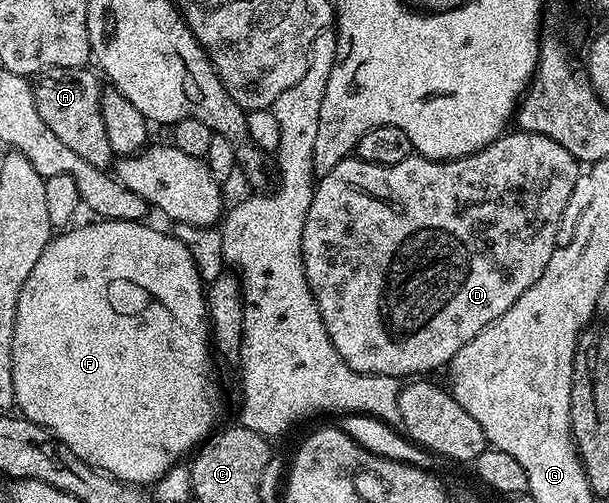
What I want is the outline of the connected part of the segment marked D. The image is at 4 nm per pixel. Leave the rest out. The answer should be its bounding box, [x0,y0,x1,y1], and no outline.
[302,129,581,377]

